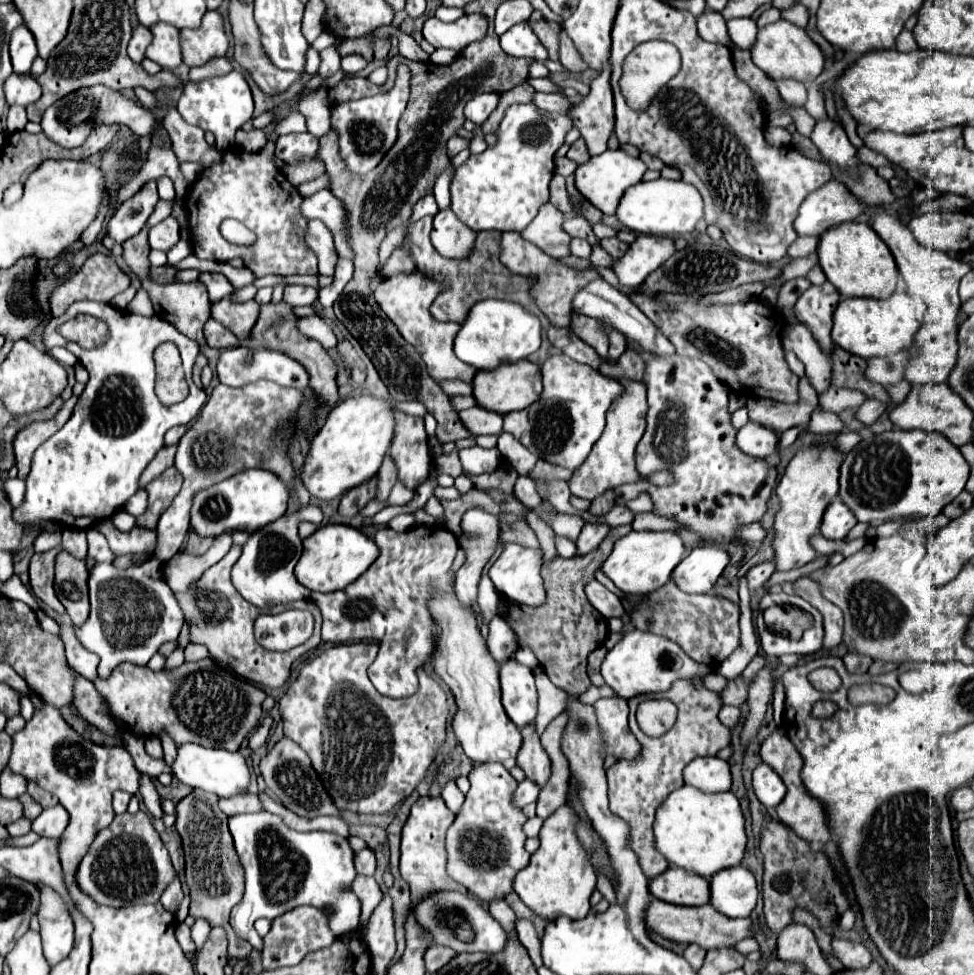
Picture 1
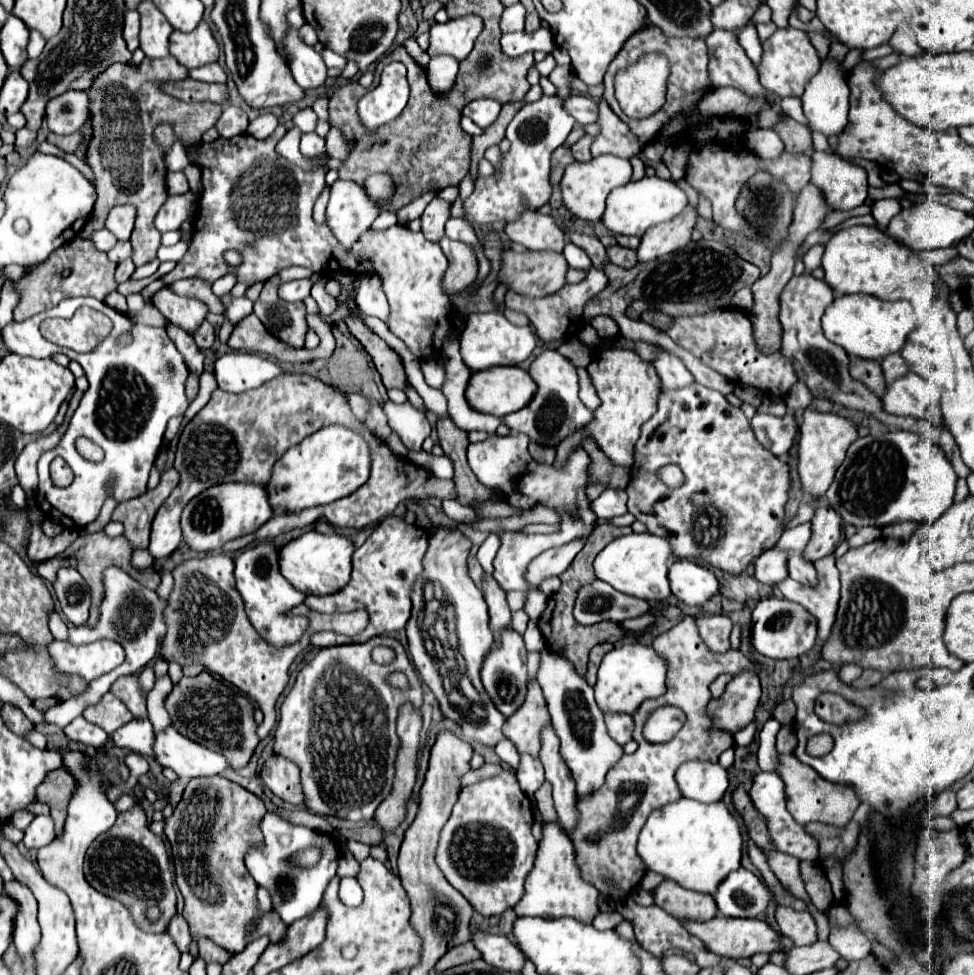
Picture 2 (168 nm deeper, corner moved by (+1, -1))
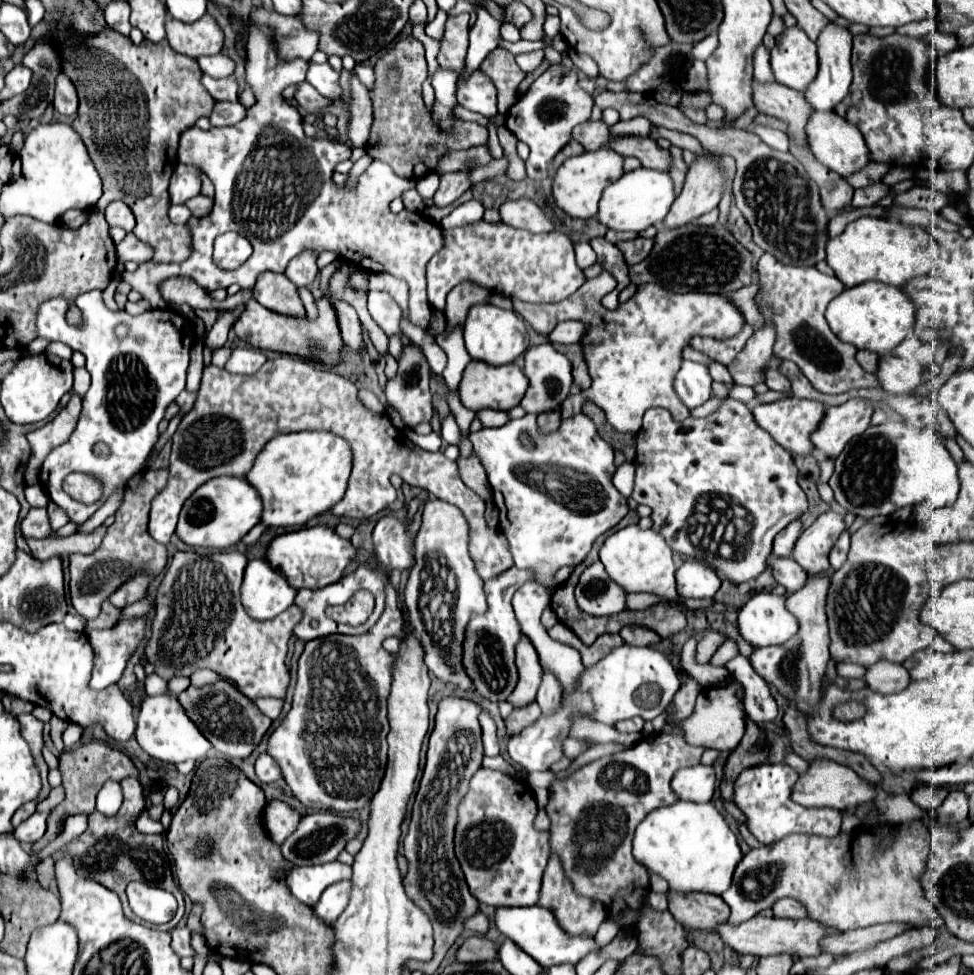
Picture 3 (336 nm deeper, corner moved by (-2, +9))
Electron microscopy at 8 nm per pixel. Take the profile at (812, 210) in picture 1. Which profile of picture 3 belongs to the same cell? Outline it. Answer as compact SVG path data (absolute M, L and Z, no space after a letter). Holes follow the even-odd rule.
M814 112L806 124L806 134L814 158L826 168L840 174L842 178L848 178L850 174L870 164L870 150L866 148L860 130L844 118L840 118L836 112Z

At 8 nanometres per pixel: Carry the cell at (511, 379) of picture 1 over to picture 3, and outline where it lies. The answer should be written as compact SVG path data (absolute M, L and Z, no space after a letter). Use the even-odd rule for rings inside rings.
M472 360L460 380L458 392L460 392L460 400L462 404L466 404L466 408L470 410L480 410L480 408L492 408L492 410L510 410L514 406L520 404L520 400L524 398L526 390L530 386L528 376L524 376L524 370L518 368L516 364L504 364L504 366L488 366L484 362L476 362Z

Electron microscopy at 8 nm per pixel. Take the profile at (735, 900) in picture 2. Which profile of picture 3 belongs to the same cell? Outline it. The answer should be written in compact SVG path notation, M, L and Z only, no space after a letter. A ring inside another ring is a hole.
M916 820L916 822L910 822L910 824L902 824L902 826L900 826L900 832L898 832L896 838L894 838L894 842L892 842L888 848L880 850L880 852L874 852L874 842L872 842L874 836L872 836L870 832L862 832L862 830L856 830L856 832L852 832L852 834L838 834L836 838L802 836L802 834L794 834L794 836L792 836L792 834L790 834L790 836L786 836L784 840L774 842L774 844L770 844L770 846L764 846L764 848L758 848L758 850L750 850L750 852L738 862L738 866L736 866L736 870L734 870L732 886L722 894L722 900L724 900L724 902L730 906L730 910L732 910L728 922L730 922L730 924L740 924L740 922L744 922L744 920L756 916L758 912L762 912L762 910L766 910L766 908L772 908L772 904L774 904L776 900L780 900L780 898L784 898L784 896L790 896L790 898L796 898L798 902L802 902L802 904L806 906L808 916L810 916L812 920L816 920L816 922L820 922L820 924L824 924L824 926L828 926L828 928L842 930L842 932L854 930L854 928L866 928L866 926L882 924L882 922L906 922L906 924L912 924L912 926L934 926L934 928L938 928L938 926L942 926L942 918L938 916L936 908L924 898L924 890L922 890L922 882L920 882L922 872L926 870L926 858L928 858L928 854L930 854L930 846L928 846L926 832L928 832L928 828L924 826L922 820Z

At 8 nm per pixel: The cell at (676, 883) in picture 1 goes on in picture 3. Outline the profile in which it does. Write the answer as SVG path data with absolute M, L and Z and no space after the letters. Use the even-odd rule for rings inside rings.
M668 892L668 910L688 930L714 930L716 924L726 922L730 916L728 904L720 896L706 892Z

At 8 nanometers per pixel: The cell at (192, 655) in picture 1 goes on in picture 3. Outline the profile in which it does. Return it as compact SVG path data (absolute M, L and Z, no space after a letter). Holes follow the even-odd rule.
M198 670L198 672L194 672L194 674L190 676L190 680L192 680L194 686L204 686L204 684L216 682L216 676L214 676L212 670Z

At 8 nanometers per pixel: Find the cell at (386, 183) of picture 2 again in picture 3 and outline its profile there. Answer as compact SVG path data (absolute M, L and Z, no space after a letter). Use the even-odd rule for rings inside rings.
M254 24L254 26L250 28L246 50L248 50L246 80L248 80L248 84L254 88L254 94L256 94L256 98L258 98L258 102L248 110L246 118L244 118L242 122L234 124L234 126L224 126L224 128L200 130L198 126L192 126L192 128L188 128L188 130L180 136L178 162L182 162L182 164L192 164L192 166L200 168L200 170L212 180L212 184L214 184L214 188L216 188L216 194L214 194L214 208L212 208L212 212L210 212L208 216L204 216L204 218L190 218L190 220L188 220L188 228L190 228L190 234L192 234L192 256L190 256L186 262L182 262L182 264L174 264L174 262L172 262L172 264L144 262L144 264L140 264L140 268L138 268L136 272L126 272L126 270L124 270L124 272L122 272L122 282L128 282L134 290L138 290L142 296L146 296L146 298L150 300L152 308L168 308L166 300L162 300L162 294L158 292L158 284L162 284L162 280L168 280L170 276L188 276L188 278L194 278L200 286L208 288L210 292L212 292L212 290L218 290L218 288L228 288L230 284L240 284L240 288L252 288L254 282L256 282L256 278L258 278L262 272L266 272L266 270L272 270L272 272L284 272L286 266L288 266L288 262L290 262L294 256L302 254L304 250L312 250L312 252L318 252L318 254L324 252L324 250L330 250L330 252L334 252L338 258L342 258L342 260L346 260L346 262L352 262L354 266L360 266L360 268L366 270L366 272L388 272L388 274L396 276L396 278L408 282L408 286L410 286L408 320L410 320L414 326L418 326L418 328L422 328L422 330L428 330L428 328L430 328L430 318L432 318L432 308L430 308L430 302L428 302L428 298L426 298L426 264L430 262L430 258L434 256L434 252L440 252L440 250L442 250L442 244L444 244L444 240L442 240L442 230L440 230L440 226L436 226L436 224L430 222L430 220L418 220L418 214L414 212L402 210L399 214L395 214L390 210L390 202L392 202L392 198L398 196L400 192L408 190L408 188L414 188L414 186L416 186L416 180L400 178L400 176L398 176L388 164L374 160L370 166L366 168L364 173L362 173L362 176L358 178L358 186L356 186L354 192L346 192L344 188L336 188L334 182L332 182L332 172L334 172L336 162L330 162L330 160L320 158L320 160L314 160L314 164L310 166L310 152L318 152L318 154L320 154L320 150L330 150L330 142L336 142L336 140L330 140L330 138L314 138L314 140L312 140L312 138L306 138L306 134L304 134L304 130L302 130L302 120L300 120L298 110L296 110L294 106L290 106L290 104L282 98L282 90L284 90L286 86L290 86L290 84L298 84L298 82L302 82L302 80L306 78L308 62L302 60L302 58L294 58L294 60L288 60L288 62L286 62L286 60L280 60L280 58L278 58L278 50L276 50L276 40L274 40L274 28L272 28L272 26L266 26L266 24ZM228 230L238 230L240 234L244 234L244 238L248 238L250 244L252 244L252 248L254 248L252 256L250 256L240 268L236 268L234 272L222 272L222 268L218 268L218 266L214 264L214 260L212 260L212 244L214 244L214 238L220 236L220 234L224 234L224 232L228 232Z

